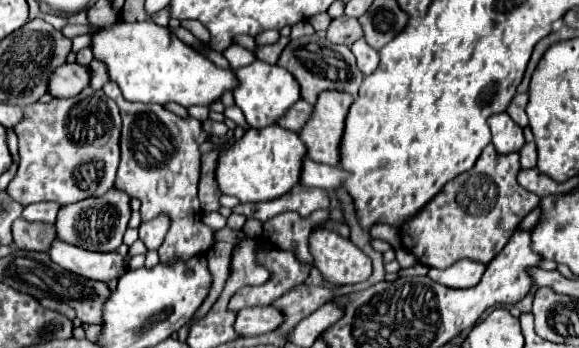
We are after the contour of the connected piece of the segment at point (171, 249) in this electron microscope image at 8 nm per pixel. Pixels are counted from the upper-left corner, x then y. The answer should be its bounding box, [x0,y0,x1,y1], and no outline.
[103,82,215,262]

